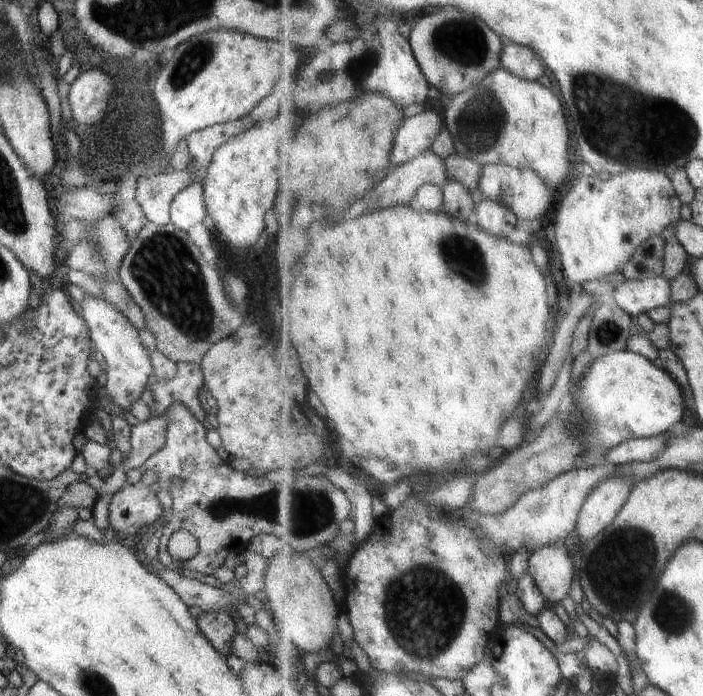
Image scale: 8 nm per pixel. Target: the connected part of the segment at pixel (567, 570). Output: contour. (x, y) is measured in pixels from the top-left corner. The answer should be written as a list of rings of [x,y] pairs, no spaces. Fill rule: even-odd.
[[[571,543],[544,546],[530,554],[528,572],[551,605],[562,603],[570,596],[574,578]]]

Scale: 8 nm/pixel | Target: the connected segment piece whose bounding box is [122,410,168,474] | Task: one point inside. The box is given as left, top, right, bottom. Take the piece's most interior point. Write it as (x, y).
(146, 438)

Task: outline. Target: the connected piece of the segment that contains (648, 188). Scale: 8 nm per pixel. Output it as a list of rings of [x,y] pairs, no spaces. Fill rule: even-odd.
[[[628,170],[614,176],[612,180],[584,176],[568,194],[568,198],[563,200],[556,222],[556,241],[560,244],[564,274],[578,284],[624,274],[630,260],[641,252],[649,239],[660,237],[666,228],[682,220],[682,205],[672,178],[660,170]]]

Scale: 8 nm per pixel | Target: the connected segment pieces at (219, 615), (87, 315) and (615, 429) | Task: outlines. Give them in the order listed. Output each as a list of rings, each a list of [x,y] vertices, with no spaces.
[[[224,610],[218,612],[196,611],[194,614],[198,628],[214,646],[216,652],[220,652],[224,657],[230,655],[232,636],[236,634],[236,626],[230,616],[231,612],[224,612]]]
[[[84,293],[84,299],[79,302],[79,313],[86,321],[89,338],[101,359],[106,372],[106,392],[114,400],[114,404],[131,412],[132,404],[140,400],[142,392],[150,387],[154,379],[154,366],[150,362],[147,348],[140,340],[140,334],[133,324],[120,310],[112,306],[105,298],[96,298],[94,294]]]
[[[629,348],[608,356],[601,356],[590,366],[590,372],[582,382],[571,383],[571,390],[564,398],[561,409],[575,408],[574,418],[568,424],[585,423],[586,432],[584,458],[581,466],[593,466],[606,461],[614,448],[628,440],[654,438],[672,433],[672,427],[684,418],[684,394],[676,378],[659,363]]]

